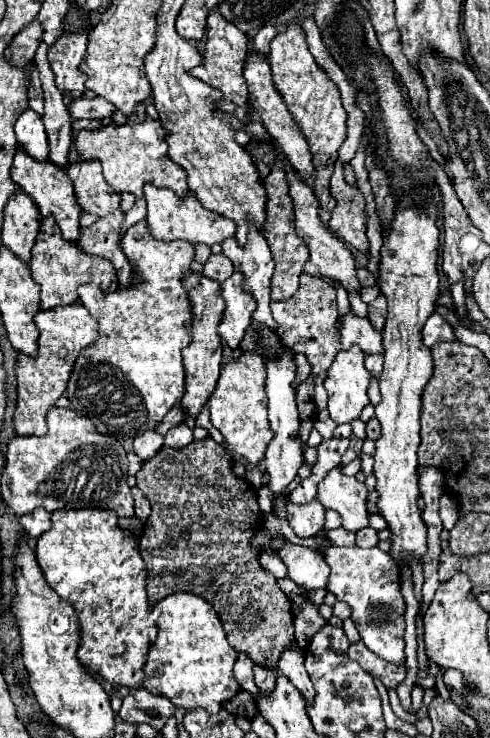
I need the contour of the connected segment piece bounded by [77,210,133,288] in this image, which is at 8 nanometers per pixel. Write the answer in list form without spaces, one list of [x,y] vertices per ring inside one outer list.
[[[121,210],[99,218],[95,224],[81,230],[81,240],[77,242],[83,252],[101,256],[115,266],[121,288],[130,286],[133,281],[131,264],[119,250],[119,228],[123,218],[125,214]]]

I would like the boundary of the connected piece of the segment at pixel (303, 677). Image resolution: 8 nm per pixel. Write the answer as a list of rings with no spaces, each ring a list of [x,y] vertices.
[[[291,648],[289,652],[283,652],[283,656],[279,660],[279,674],[287,676],[297,686],[297,690],[303,694],[303,698],[309,704],[313,704],[315,688],[305,672],[305,666],[303,666],[303,650]]]

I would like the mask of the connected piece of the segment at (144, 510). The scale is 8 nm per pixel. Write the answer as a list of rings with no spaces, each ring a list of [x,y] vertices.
[[[137,486],[131,488],[131,492],[133,492],[133,498],[135,498],[135,516],[137,516],[141,522],[145,522],[145,520],[149,518],[149,514],[151,514],[149,500],[145,498],[145,494],[143,494]]]

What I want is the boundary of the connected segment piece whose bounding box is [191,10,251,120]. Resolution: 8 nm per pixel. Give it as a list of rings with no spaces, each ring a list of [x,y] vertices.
[[[213,10],[207,18],[207,56],[203,58],[203,64],[193,68],[193,76],[199,78],[201,82],[221,90],[225,94],[225,100],[219,104],[223,112],[227,114],[237,114],[241,116],[241,120],[249,118],[249,90],[247,90],[247,82],[243,78],[243,66],[245,66],[245,58],[249,56],[249,38],[235,28],[235,24],[231,24],[229,20],[225,20],[217,10]]]

